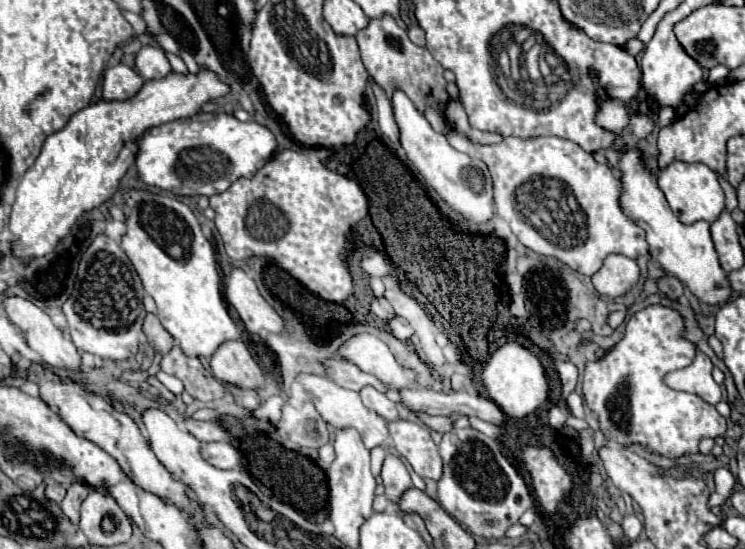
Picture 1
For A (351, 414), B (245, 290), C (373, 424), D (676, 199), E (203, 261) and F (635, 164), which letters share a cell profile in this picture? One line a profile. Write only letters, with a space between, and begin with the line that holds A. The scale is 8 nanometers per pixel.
A C
B
D
E
F

